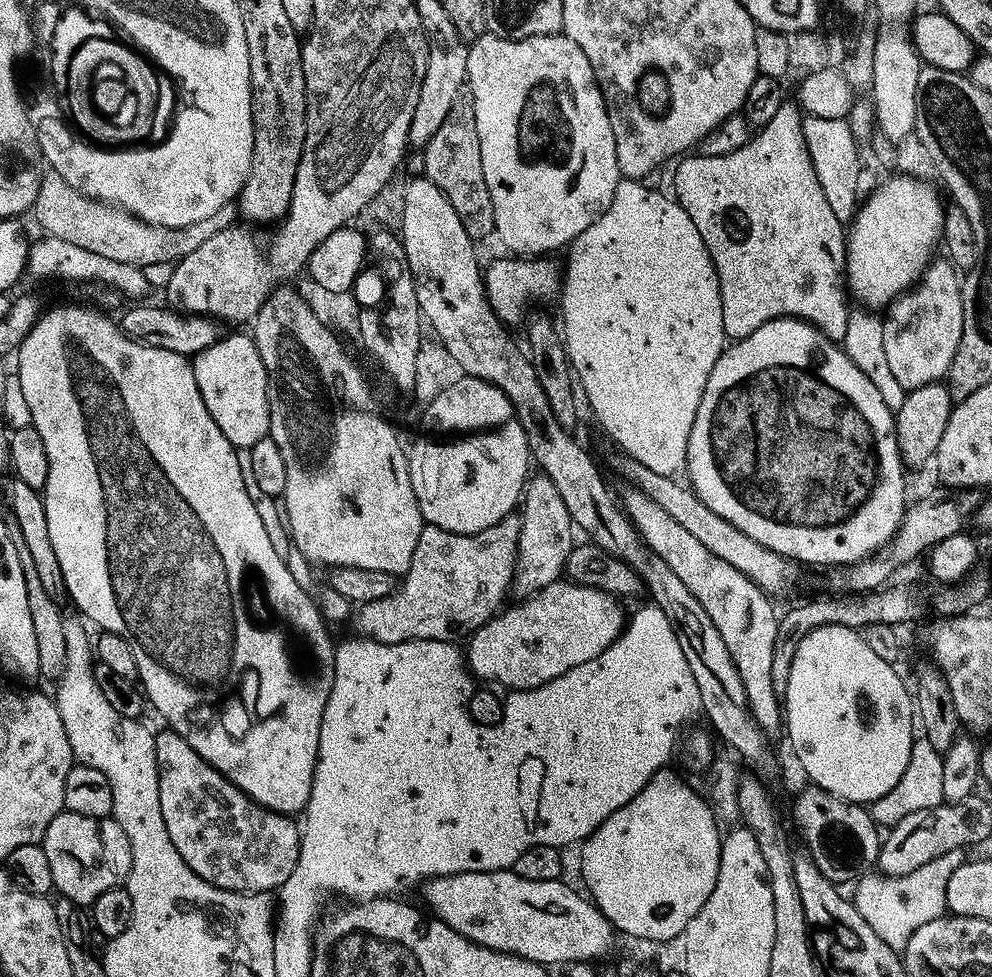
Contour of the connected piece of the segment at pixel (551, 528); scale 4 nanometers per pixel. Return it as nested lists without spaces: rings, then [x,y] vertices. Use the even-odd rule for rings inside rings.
[[[533,475],[522,493],[522,530],[516,555],[515,591],[524,592],[520,594],[535,594],[547,584],[557,583],[561,579],[574,547],[572,532],[574,533],[574,525],[570,510],[566,510],[566,502],[562,502],[558,486],[554,486],[554,482],[550,482],[546,475]]]

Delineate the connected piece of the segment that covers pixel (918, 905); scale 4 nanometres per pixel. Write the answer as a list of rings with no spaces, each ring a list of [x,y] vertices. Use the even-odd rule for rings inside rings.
[[[959,848],[926,862],[925,866],[918,867],[906,876],[864,874],[854,884],[854,903],[858,914],[866,918],[870,930],[874,930],[874,934],[878,934],[878,938],[882,938],[886,946],[903,950],[918,930],[918,926],[926,926],[926,922],[934,922],[938,917],[945,915],[948,907],[946,887],[949,886],[954,870],[965,862],[965,849]]]

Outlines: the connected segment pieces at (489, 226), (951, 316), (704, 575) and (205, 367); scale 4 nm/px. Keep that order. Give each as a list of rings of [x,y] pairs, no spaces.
[[[465,86],[458,90],[458,98],[450,105],[450,114],[438,126],[438,134],[422,149],[424,156],[423,175],[454,206],[454,214],[462,218],[468,236],[474,242],[481,242],[495,233],[494,202],[490,202],[490,190],[482,174],[482,146],[478,142],[478,122],[474,122],[474,94]]]
[[[944,258],[935,259],[921,273],[915,286],[907,292],[900,293],[885,309],[882,318],[882,346],[886,346],[886,363],[890,366],[890,374],[894,374],[896,381],[905,390],[943,381],[947,377],[948,368],[958,350],[958,342],[962,342],[966,338],[964,302],[957,275],[959,273],[951,261]]]
[[[629,487],[627,491],[624,500],[622,496],[622,507],[627,512],[629,520],[635,524],[640,537],[644,539],[648,547],[654,549],[658,558],[662,558],[666,562],[666,566],[670,566],[670,570],[674,570],[674,574],[678,574],[678,579],[686,585],[686,590],[690,590],[690,594],[694,594],[694,598],[698,598],[698,602],[702,602],[702,610],[706,610],[706,614],[710,614],[710,622],[714,622],[718,634],[722,634],[722,642],[726,642],[726,650],[730,650],[730,658],[734,658],[734,666],[738,666],[738,674],[742,674],[742,686],[746,686],[748,705],[758,726],[762,726],[769,734],[775,734],[779,728],[781,731],[782,700],[774,694],[773,675],[771,674],[778,621],[778,612],[772,609],[773,601],[759,586],[750,582],[750,578],[746,578],[746,574],[734,570],[734,566],[730,566],[730,562],[722,562],[722,558],[718,558],[718,554],[710,554],[710,550],[706,550],[706,546],[702,546],[702,542],[698,542],[698,538],[694,538],[694,534],[689,534],[684,527],[678,526],[678,522],[674,522],[674,518],[670,518],[670,514],[666,514],[666,510],[662,510],[662,506],[658,506],[658,502],[646,498],[646,494],[642,494],[634,487]]]
[[[251,335],[228,336],[220,339],[208,349],[191,357],[194,378],[210,410],[210,418],[218,422],[218,430],[235,449],[255,446],[260,439],[268,436],[270,426],[270,406],[268,405],[268,371],[258,354],[258,346]]]

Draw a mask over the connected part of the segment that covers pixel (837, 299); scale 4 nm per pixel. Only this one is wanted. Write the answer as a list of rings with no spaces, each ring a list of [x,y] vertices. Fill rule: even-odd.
[[[784,102],[780,112],[740,149],[721,157],[688,154],[676,166],[674,199],[690,214],[690,222],[698,226],[698,234],[702,234],[702,242],[706,242],[716,267],[725,337],[735,342],[754,334],[766,322],[795,318],[814,325],[827,340],[843,342],[850,311],[850,305],[844,301],[846,228],[838,214],[830,210],[818,174],[814,174],[797,105]]]

